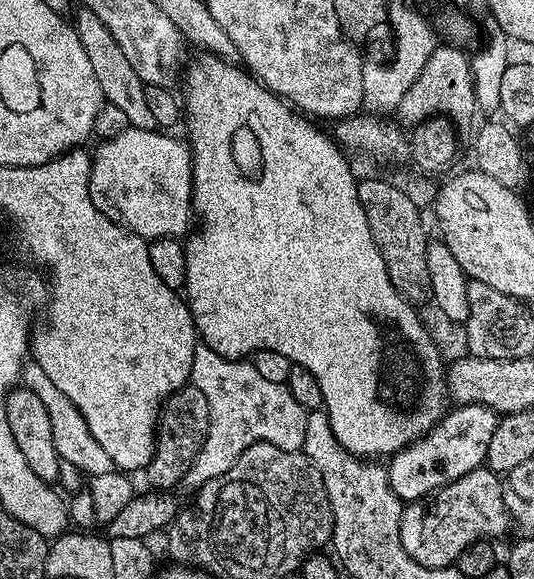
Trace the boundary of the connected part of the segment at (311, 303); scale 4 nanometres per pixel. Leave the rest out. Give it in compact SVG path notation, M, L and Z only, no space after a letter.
M200 55L190 65L182 77L183 84L188 84L182 97L191 105L192 131L195 134L192 152L192 208L195 216L200 216L200 230L196 234L193 232L184 245L185 286L188 310L192 313L192 321L203 344L209 345L220 357L244 359L252 355L248 353L269 349L285 357L293 366L299 366L301 361L308 361L309 366L312 361L316 361L316 349L328 349L328 341L332 341L328 333L332 333L332 329L340 329L336 321L404 321L404 325L408 325L408 333L412 333L412 329L416 329L416 322L422 319L421 314L390 283L386 265L370 233L366 211L358 199L358 177L352 174L344 158L345 150L329 134L327 137L318 126L311 125L316 123L297 112L289 102L277 97L271 89L261 85L251 72L245 71L239 64L220 56Z

